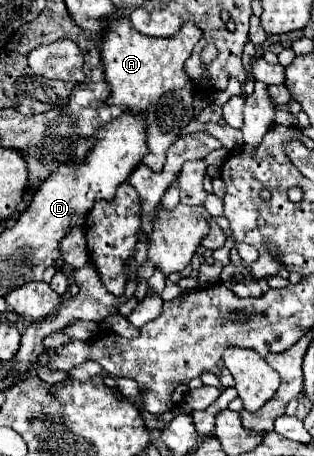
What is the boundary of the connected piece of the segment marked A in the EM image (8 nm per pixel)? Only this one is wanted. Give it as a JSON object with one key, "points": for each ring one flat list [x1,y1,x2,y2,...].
{"points":[[125,17,113,19,107,25,107,35,101,43,105,79,111,87,111,97,107,103,123,105,131,113,147,111,151,115,151,137,147,141,149,153,143,159,143,165,147,165,151,171,163,169,167,149,193,119,195,87,185,73,185,61,199,39,199,27,193,23,183,23,179,35,171,37,141,35]]}

